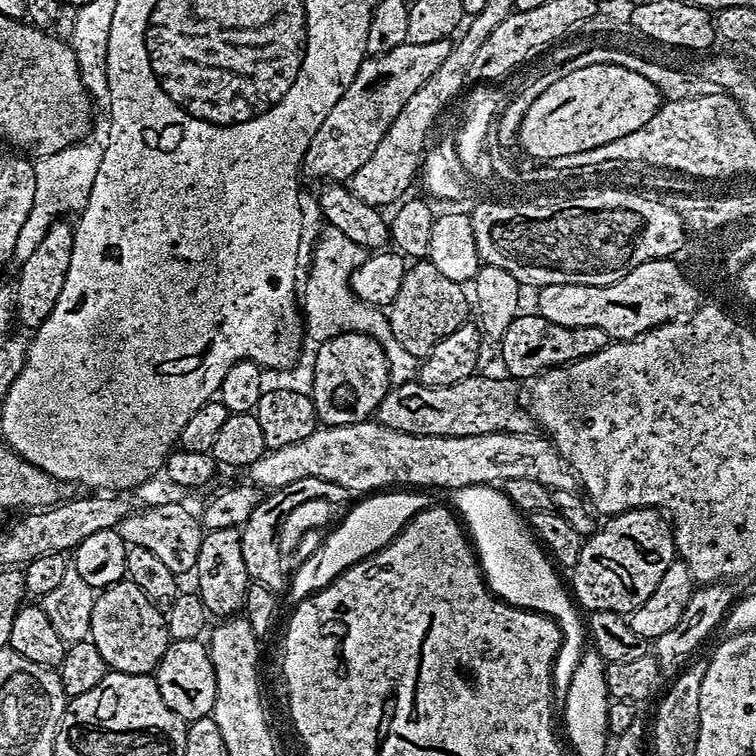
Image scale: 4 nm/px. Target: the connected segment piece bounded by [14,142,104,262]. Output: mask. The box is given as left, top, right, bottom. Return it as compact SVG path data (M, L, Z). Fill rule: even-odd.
M88 143L71 144L66 146L66 150L58 150L58 154L46 154L33 163L34 206L30 206L30 214L26 214L26 223L22 225L22 234L18 234L18 242L14 253L17 261L23 262L26 258L30 258L30 254L34 254L34 249L41 245L42 238L46 238L47 231L50 230L54 221L71 217L71 212L72 215L79 214L86 206L86 202L92 199L94 177L98 174L98 166L102 166L104 150L99 143L97 145Z

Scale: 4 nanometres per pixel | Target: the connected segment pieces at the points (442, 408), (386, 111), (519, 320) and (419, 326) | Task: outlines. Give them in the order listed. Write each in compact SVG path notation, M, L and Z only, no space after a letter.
M475 374L454 382L454 386L426 386L419 379L405 384L392 384L376 407L377 424L402 434L470 438L478 434L509 432L529 435L534 428L534 417L527 407L520 405L517 385L511 379L495 380L492 376Z
M453 41L406 43L394 46L381 56L368 56L358 66L354 82L346 86L342 98L334 102L334 110L326 114L326 122L318 126L318 134L310 138L310 146L304 155L302 172L305 177L313 176L319 182L348 182L352 175L374 154L374 146L382 142L382 134L390 130L390 122L398 118L398 113L418 89L438 71L438 66L446 62Z
M538 314L531 315L515 316L498 341L500 360L504 363L505 370L509 372L505 373L517 381L528 382L539 376L541 372L548 372L551 368L561 368L564 364L572 364L602 350L610 342L606 330L598 330L598 326L585 328L557 326L554 322L546 322L546 318Z
M427 262L413 264L416 264L413 268L412 265L405 267L402 286L394 302L388 305L386 313L390 330L402 344L403 349L417 358L426 358L430 350L438 346L441 338L446 334L454 334L454 330L458 330L458 326L462 326L469 319L470 296L465 285L446 278L432 264Z

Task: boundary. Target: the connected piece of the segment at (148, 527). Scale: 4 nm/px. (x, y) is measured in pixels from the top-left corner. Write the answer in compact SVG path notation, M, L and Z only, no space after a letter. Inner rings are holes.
M187 503L137 507L129 511L128 516L120 523L118 531L125 544L143 546L146 550L152 551L176 577L183 577L183 572L191 573L195 569L198 549L202 546L205 534L197 513L195 516L188 507Z

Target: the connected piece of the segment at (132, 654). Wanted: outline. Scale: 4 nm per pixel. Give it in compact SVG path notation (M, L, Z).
M127 578L111 584L97 595L94 610L90 614L90 638L94 646L98 646L102 658L106 658L109 669L126 674L155 673L158 662L170 643L164 612L156 608L154 602L150 602L150 598L146 598L146 594L142 594L142 590L138 590L138 586L134 586L134 582Z

